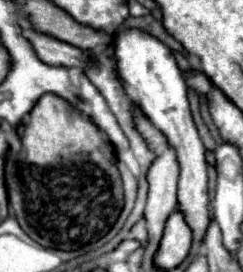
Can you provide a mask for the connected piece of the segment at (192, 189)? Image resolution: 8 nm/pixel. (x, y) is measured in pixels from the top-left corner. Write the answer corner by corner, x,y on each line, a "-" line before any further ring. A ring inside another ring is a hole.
122,30
114,36
114,50
118,60
118,72
124,80
130,100
142,110
142,114
164,134
168,144
176,150
180,178
178,178
178,210
184,212
188,226
194,232
194,240
202,240
208,220
208,176
206,176
206,148
194,126
190,104
188,104
188,86
182,78
182,72
166,44
142,30

